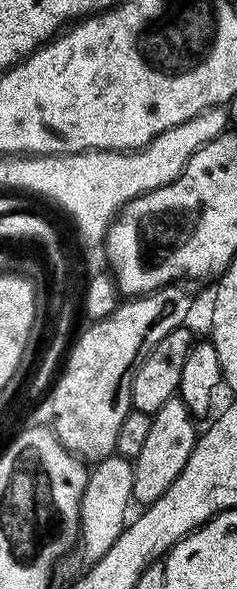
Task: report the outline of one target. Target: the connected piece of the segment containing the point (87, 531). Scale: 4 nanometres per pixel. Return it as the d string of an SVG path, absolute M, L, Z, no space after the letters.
M112 456L94 463L90 467L87 475L87 483L85 484L85 492L81 496L81 516L79 517L79 542L81 550L83 546L84 563L90 564L101 560L101 556L105 556L105 552L109 552L109 548L113 548L113 544L117 540L117 536L121 536L124 526L129 521L129 513L127 509L133 506L133 462L130 458L121 458Z

